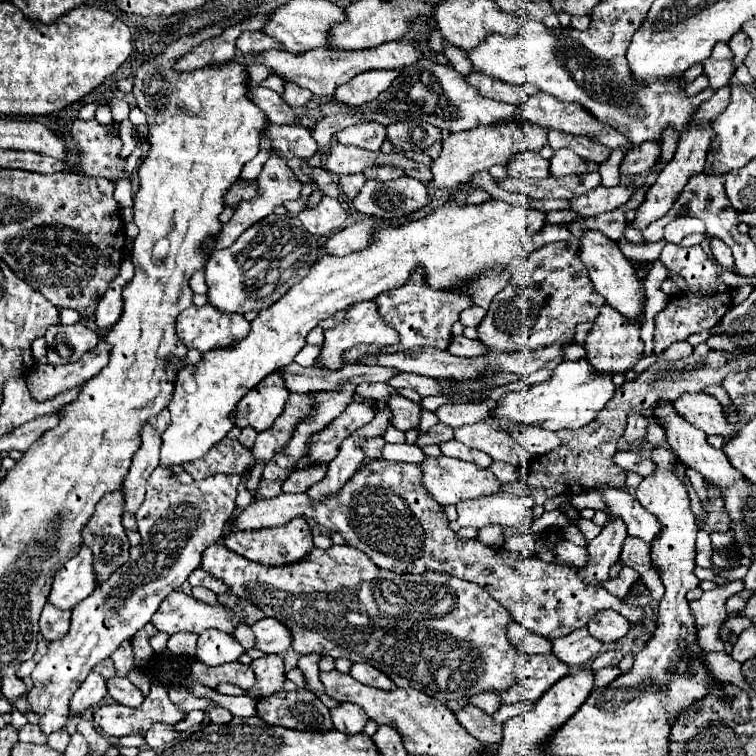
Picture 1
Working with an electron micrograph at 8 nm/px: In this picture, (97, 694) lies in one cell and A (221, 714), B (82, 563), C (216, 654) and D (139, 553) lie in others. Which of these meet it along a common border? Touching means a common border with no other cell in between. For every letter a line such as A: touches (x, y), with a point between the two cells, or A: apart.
A: apart
B: apart
C: apart
D: touches (77, 689)

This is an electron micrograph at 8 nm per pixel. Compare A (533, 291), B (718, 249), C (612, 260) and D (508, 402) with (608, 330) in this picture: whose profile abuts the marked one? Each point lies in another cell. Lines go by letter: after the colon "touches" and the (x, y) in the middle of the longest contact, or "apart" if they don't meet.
A: touches (599, 312)
B: apart
C: touches (620, 312)
D: touches (596, 370)

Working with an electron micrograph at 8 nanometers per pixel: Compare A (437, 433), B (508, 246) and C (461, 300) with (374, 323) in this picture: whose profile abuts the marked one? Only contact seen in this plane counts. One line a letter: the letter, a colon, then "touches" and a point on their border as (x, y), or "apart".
A: apart
B: touches (359, 301)
C: touches (388, 322)

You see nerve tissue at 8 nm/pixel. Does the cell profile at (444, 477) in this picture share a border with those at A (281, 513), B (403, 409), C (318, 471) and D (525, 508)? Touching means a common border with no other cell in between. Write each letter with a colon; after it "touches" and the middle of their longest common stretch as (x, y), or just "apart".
A: touches (424, 488)
B: apart
C: apart
D: touches (476, 497)

